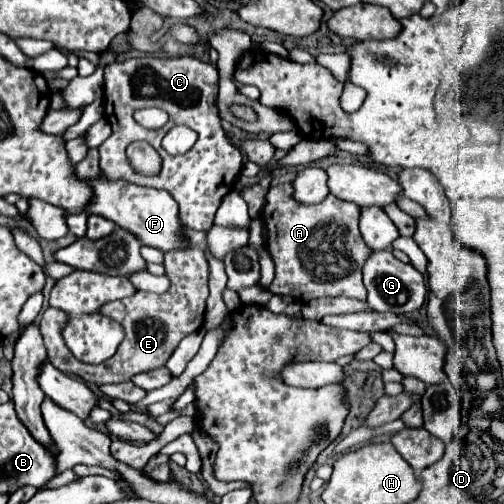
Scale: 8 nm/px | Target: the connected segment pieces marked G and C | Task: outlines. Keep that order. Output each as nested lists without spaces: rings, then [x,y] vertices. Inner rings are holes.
[[[372,250],[362,266],[362,274],[368,290],[368,304],[372,308],[404,308],[404,312],[414,312],[424,304],[426,284],[422,274],[412,264],[400,262],[392,250]]]
[[[132,58],[126,62],[114,62],[104,70],[104,116],[112,126],[112,136],[98,148],[100,168],[108,180],[126,180],[136,186],[168,190],[180,206],[180,220],[192,230],[208,230],[214,224],[216,210],[222,198],[234,190],[236,178],[242,170],[242,152],[228,142],[218,110],[218,70],[216,66],[202,62],[198,58]],[[144,106],[156,106],[168,112],[168,122],[158,130],[146,130],[138,126],[132,118],[134,110]],[[184,124],[196,130],[196,144],[182,156],[170,156],[160,148],[164,134],[172,128]],[[144,140],[162,156],[162,172],[158,176],[138,176],[128,166],[126,146]]]

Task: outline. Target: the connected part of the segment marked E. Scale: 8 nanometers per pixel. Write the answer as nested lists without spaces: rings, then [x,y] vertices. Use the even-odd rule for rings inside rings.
[[[188,248],[180,252],[168,252],[164,260],[164,268],[166,268],[166,276],[172,282],[166,294],[136,292],[126,300],[108,302],[98,310],[108,318],[118,318],[118,320],[122,318],[124,328],[128,328],[126,340],[120,344],[118,352],[102,364],[84,364],[78,358],[74,358],[62,338],[62,330],[68,324],[68,316],[62,310],[52,306],[44,310],[40,332],[44,336],[44,346],[48,350],[50,364],[62,372],[72,372],[90,384],[130,382],[136,374],[164,368],[174,348],[178,346],[178,342],[188,334],[200,330],[204,324],[204,310],[206,310],[206,298],[208,298],[208,262],[200,248]]]

